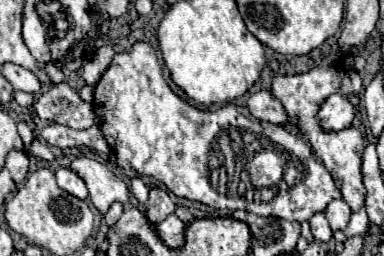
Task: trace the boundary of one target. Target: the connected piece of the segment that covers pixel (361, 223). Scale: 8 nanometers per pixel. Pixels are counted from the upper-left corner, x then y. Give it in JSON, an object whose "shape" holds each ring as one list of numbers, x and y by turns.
{"shape":[[364,209,362,211,356,211,356,213,352,213,352,217,350,217,350,221,348,221,348,225,346,225,346,229,344,229,344,235,346,237,354,237,354,235,362,235,362,233,366,233,368,231,368,215,364,213]]}

